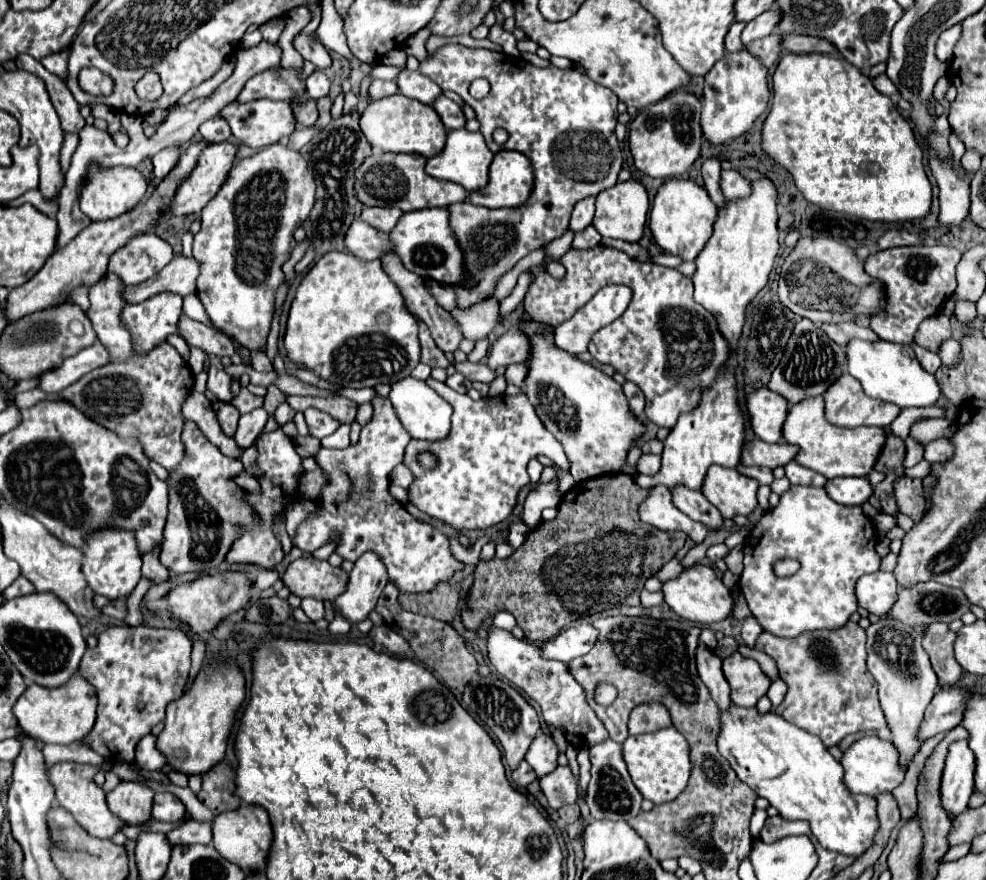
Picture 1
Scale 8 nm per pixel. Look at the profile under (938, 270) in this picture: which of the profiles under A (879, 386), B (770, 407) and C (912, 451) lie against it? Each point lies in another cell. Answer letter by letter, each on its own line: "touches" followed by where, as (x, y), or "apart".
A: touches (894, 341)
B: apart
C: apart

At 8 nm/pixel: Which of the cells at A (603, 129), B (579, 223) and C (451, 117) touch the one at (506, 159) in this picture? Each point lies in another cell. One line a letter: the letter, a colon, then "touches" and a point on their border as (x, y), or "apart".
A: touches (532, 182)
B: apart
C: apart

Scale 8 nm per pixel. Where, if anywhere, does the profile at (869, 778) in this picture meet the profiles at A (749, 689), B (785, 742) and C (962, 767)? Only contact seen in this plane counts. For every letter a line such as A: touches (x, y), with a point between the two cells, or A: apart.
A: apart
B: touches (847, 786)
C: apart

